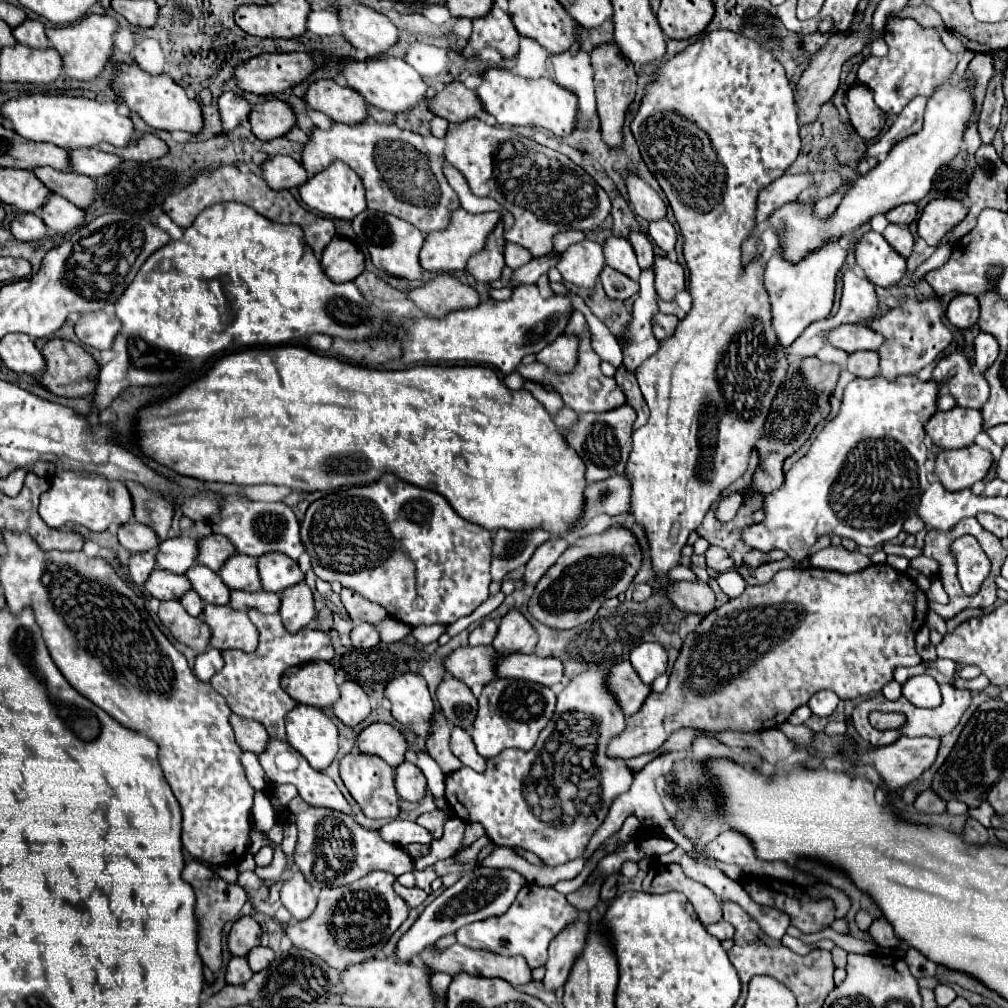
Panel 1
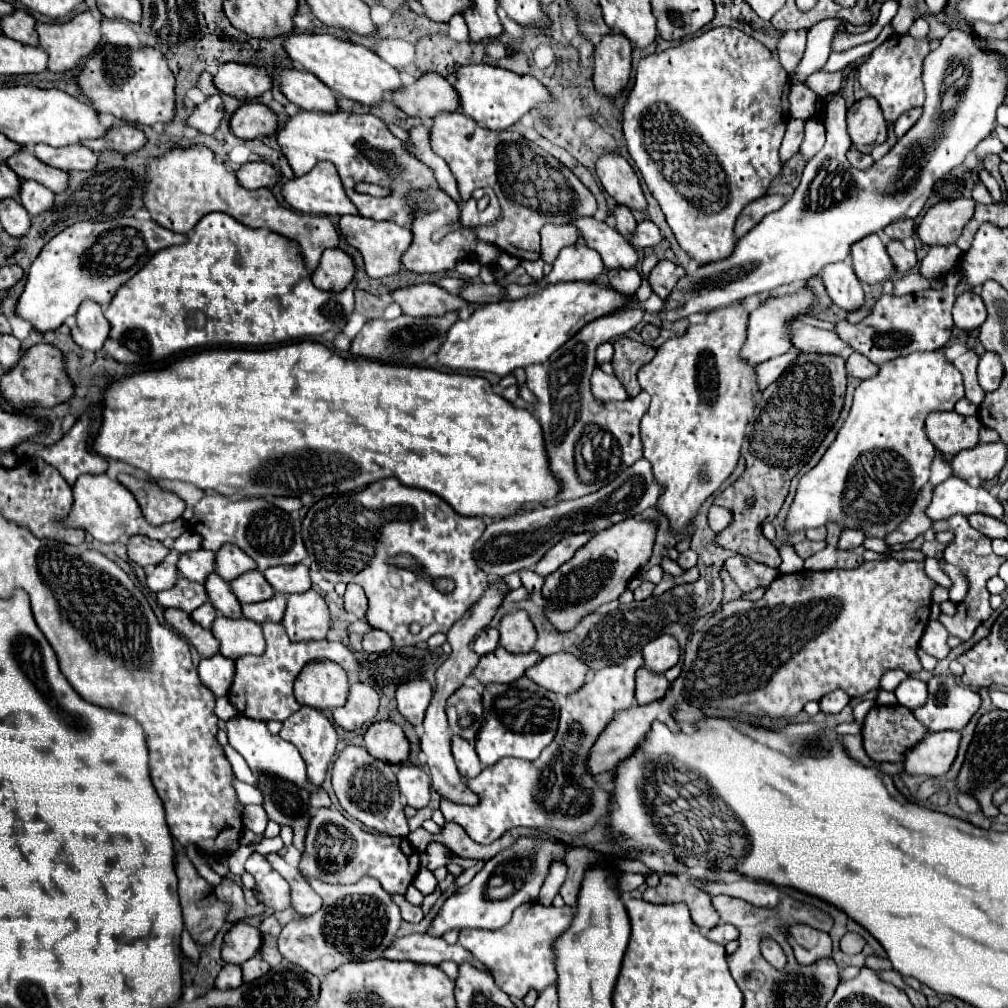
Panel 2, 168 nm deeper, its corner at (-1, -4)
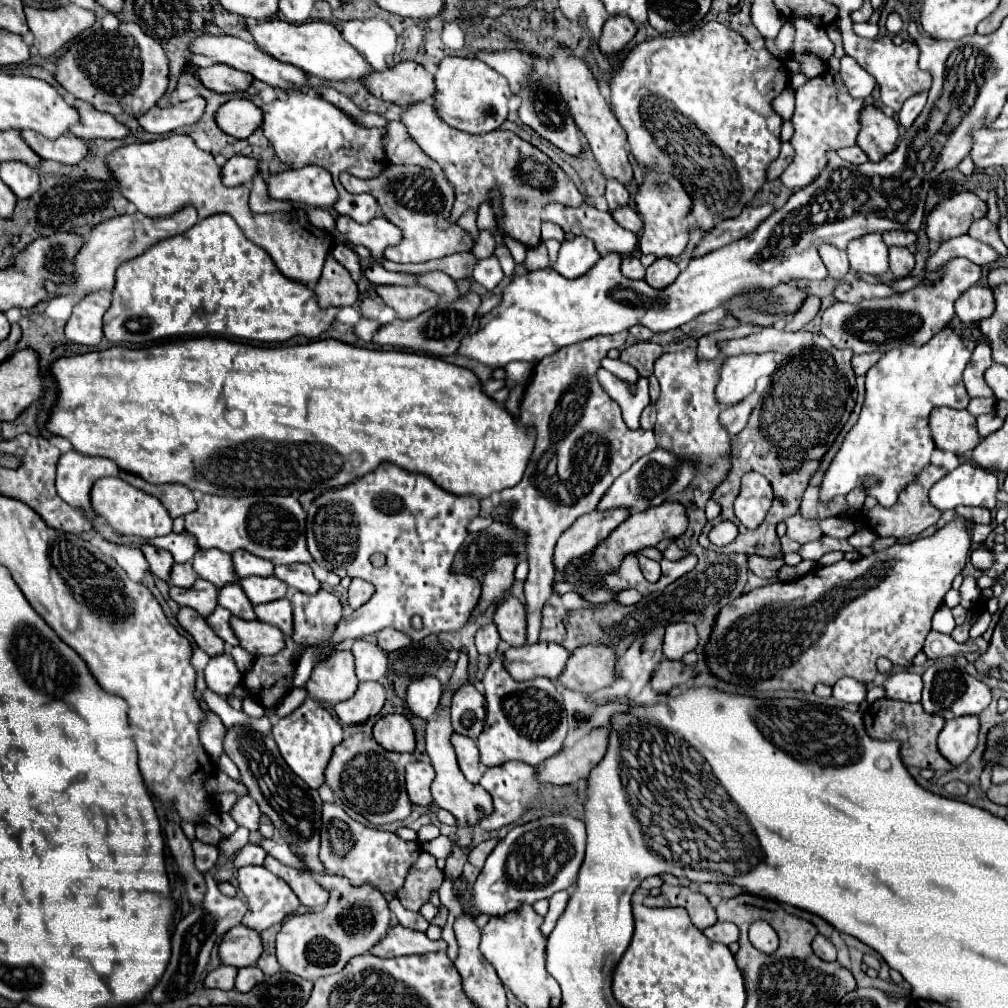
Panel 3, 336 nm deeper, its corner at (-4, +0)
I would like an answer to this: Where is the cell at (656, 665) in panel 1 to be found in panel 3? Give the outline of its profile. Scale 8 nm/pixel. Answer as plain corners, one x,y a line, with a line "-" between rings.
672,623
666,627
664,655
668,659
682,659
682,655
688,651
694,651
696,645
698,645
698,633
694,625

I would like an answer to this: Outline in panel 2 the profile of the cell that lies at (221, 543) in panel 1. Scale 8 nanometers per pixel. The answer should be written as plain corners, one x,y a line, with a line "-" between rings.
223,545
215,553
215,573
221,575
225,581
231,581
251,569
255,569
255,561
251,557
245,557
245,553
237,549
237,545

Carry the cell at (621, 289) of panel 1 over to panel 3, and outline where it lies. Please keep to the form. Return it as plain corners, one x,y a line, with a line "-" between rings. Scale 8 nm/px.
624,255
624,259
622,259
622,273
624,273
628,279
644,279
646,267
640,263
638,257
634,257
634,255

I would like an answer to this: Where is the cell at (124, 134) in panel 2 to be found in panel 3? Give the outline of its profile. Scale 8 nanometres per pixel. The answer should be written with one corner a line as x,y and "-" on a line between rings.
76,99
74,101
76,111
80,113
80,121
76,125
72,125
70,133
88,141
88,139
124,139
130,131
116,123
116,119
110,113
102,113
96,111
92,105
88,105
86,101

